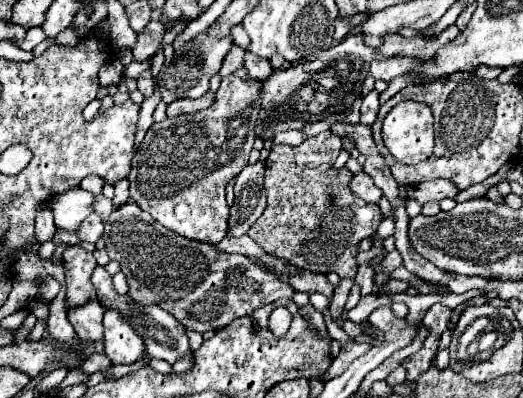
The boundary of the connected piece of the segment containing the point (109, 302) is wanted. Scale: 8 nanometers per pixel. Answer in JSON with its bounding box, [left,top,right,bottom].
[92,266,190,364]

